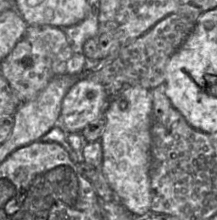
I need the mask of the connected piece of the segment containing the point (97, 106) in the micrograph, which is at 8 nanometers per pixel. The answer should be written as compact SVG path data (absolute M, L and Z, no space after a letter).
M80 78L63 99L58 125L66 134L81 133L105 112L108 102L104 85L89 78Z

